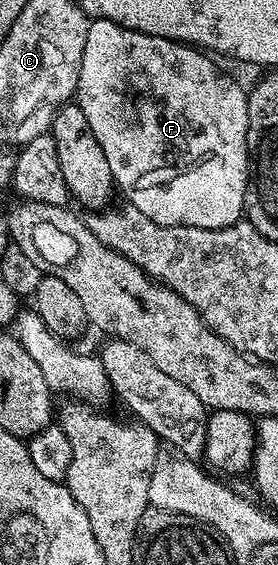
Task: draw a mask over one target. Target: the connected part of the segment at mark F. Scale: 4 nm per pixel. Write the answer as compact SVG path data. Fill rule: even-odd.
M95 18L88 28L88 40L84 40L84 52L80 60L80 80L76 91L76 101L84 112L84 117L92 127L92 136L100 142L105 159L114 177L114 185L126 193L125 201L135 206L144 216L156 220L161 226L195 226L219 230L233 226L243 217L246 208L246 182L250 179L250 153L246 147L248 136L248 94L234 78L218 71L215 59L209 53L184 42L174 42L171 38L152 36L124 28L107 18Z

